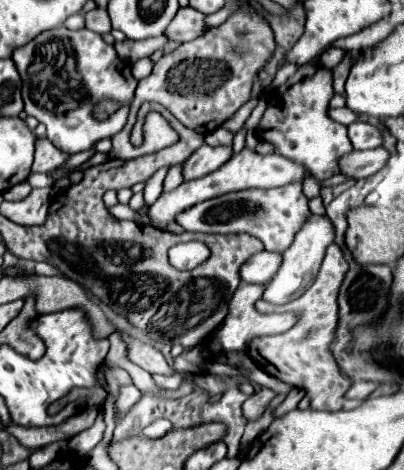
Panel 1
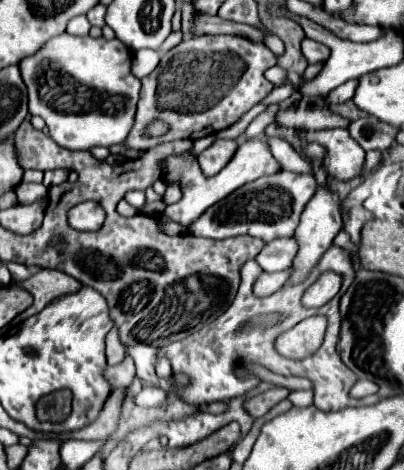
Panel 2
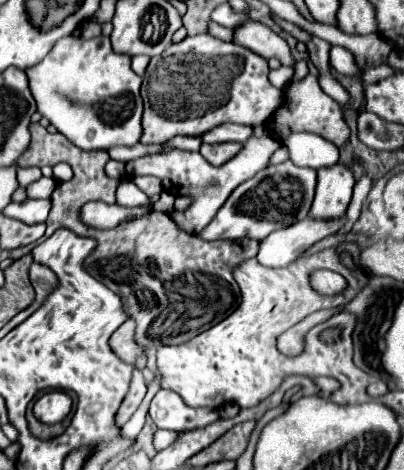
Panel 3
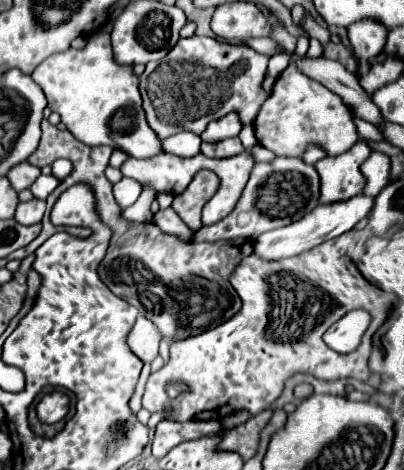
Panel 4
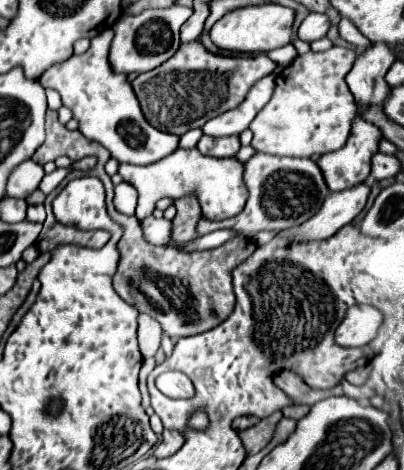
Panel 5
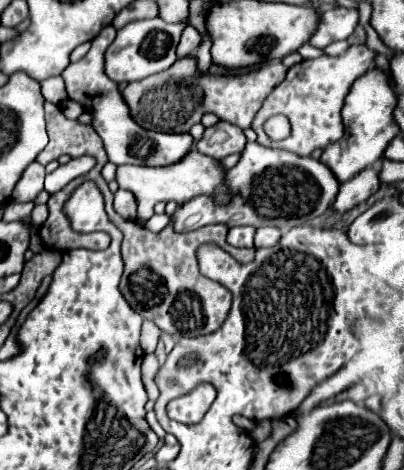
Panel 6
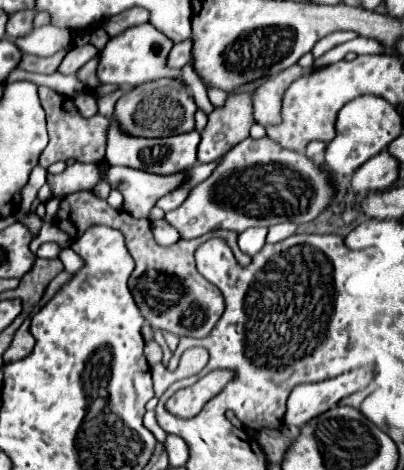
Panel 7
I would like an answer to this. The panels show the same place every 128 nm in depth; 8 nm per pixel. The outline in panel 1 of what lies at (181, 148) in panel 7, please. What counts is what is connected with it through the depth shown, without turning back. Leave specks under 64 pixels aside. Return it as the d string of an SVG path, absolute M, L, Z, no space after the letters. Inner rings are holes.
M58 26L16 48L12 60L22 78L26 114L34 116L48 128L48 140L58 150L66 154L90 150L98 140L112 138L120 128L124 128L128 102L134 96L138 82L130 74L128 64L118 58L114 46L106 44L100 34L88 28L68 30L66 26ZM44 74L52 74L52 82L44 80ZM102 98L120 100L124 104L108 120L98 122L92 118L92 108Z

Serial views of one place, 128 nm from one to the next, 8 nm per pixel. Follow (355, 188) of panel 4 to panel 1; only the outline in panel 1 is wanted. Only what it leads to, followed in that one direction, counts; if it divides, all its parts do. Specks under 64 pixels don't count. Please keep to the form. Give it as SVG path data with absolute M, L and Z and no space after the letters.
M312 216L310 222L304 224L304 228L296 234L292 246L282 254L282 264L280 264L276 276L264 288L262 300L270 302L270 304L286 304L286 302L302 296L308 290L308 284L312 284L312 280L316 278L320 260L324 258L324 252L330 242L334 242L332 222L326 216Z

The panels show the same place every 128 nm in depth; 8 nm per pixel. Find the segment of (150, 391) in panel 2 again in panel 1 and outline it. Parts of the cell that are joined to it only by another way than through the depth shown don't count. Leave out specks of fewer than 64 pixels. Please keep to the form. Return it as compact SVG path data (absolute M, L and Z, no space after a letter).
M130 384L130 386L122 386L122 388L120 388L114 406L116 406L122 414L126 414L138 400L140 400L140 392L138 392L138 388L136 388L134 384Z

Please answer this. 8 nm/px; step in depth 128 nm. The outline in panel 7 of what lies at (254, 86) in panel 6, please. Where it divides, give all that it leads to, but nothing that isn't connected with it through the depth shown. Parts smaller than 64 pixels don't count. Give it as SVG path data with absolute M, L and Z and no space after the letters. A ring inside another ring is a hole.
M294 64L284 72L278 72L266 78L254 92L252 92L252 106L254 106L254 120L256 124L280 124L280 94L296 80L298 76L306 74L306 68ZM160 78L134 86L126 94L122 94L120 100L116 102L114 118L118 124L122 124L124 132L132 136L166 138L194 130L194 112L196 112L196 104L188 86L182 80Z

